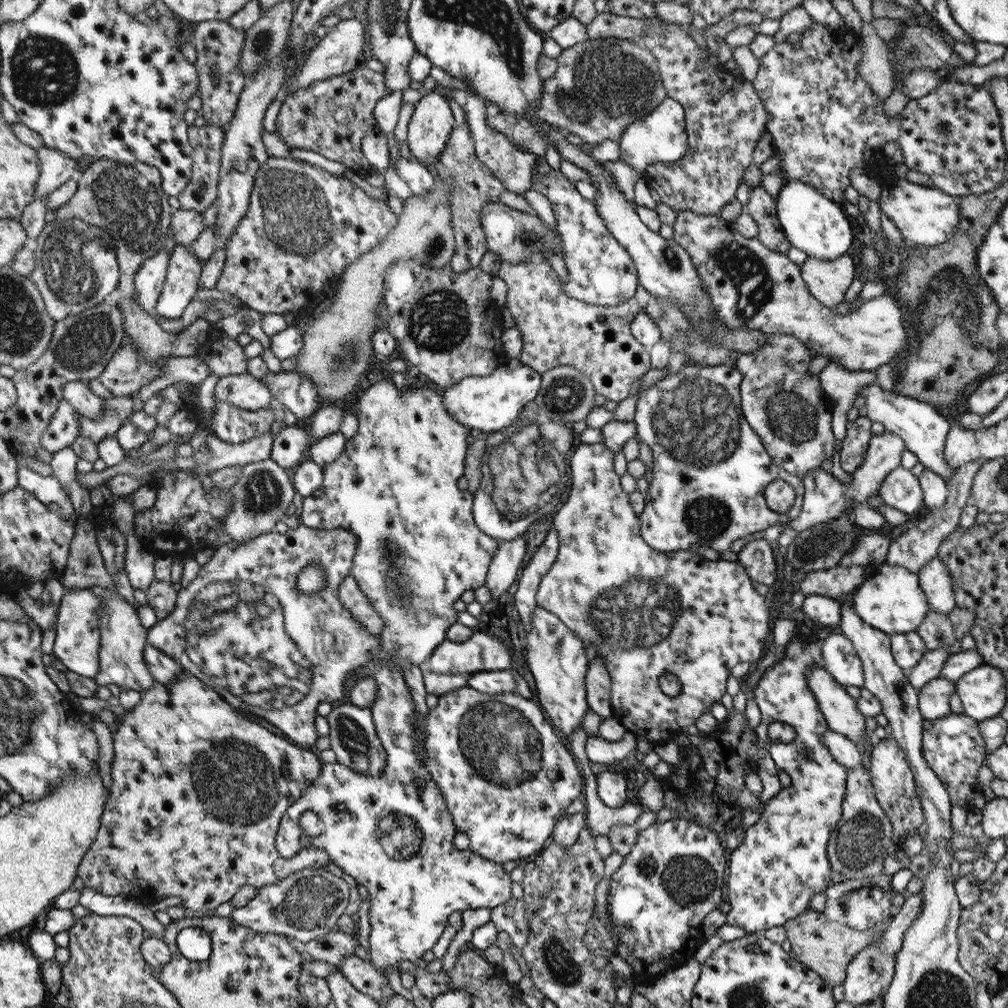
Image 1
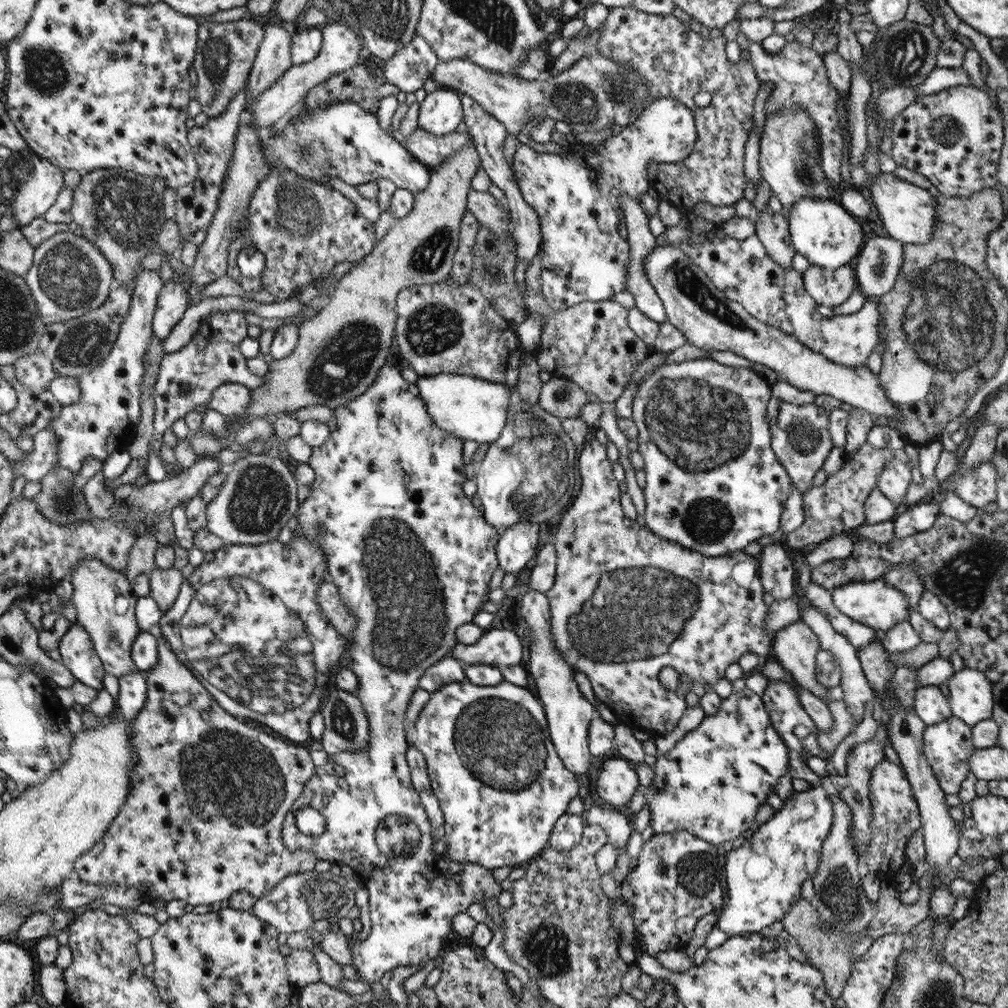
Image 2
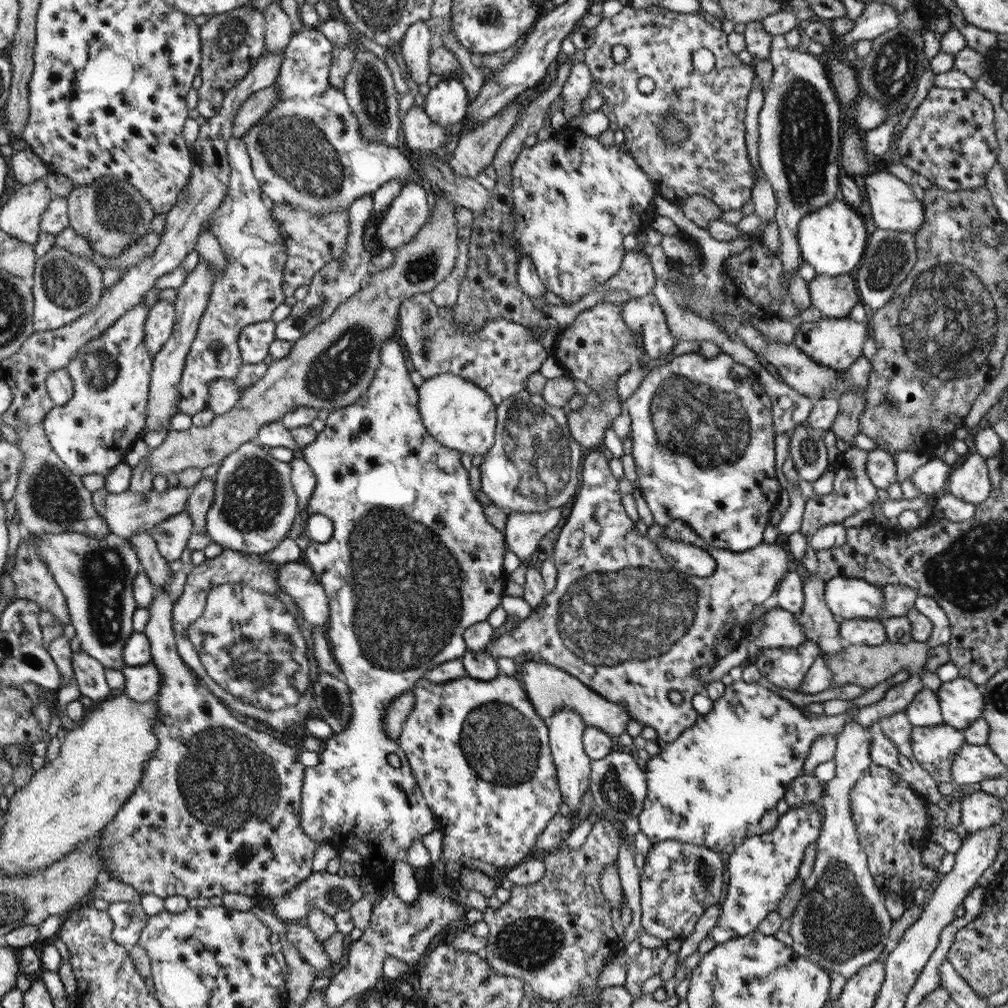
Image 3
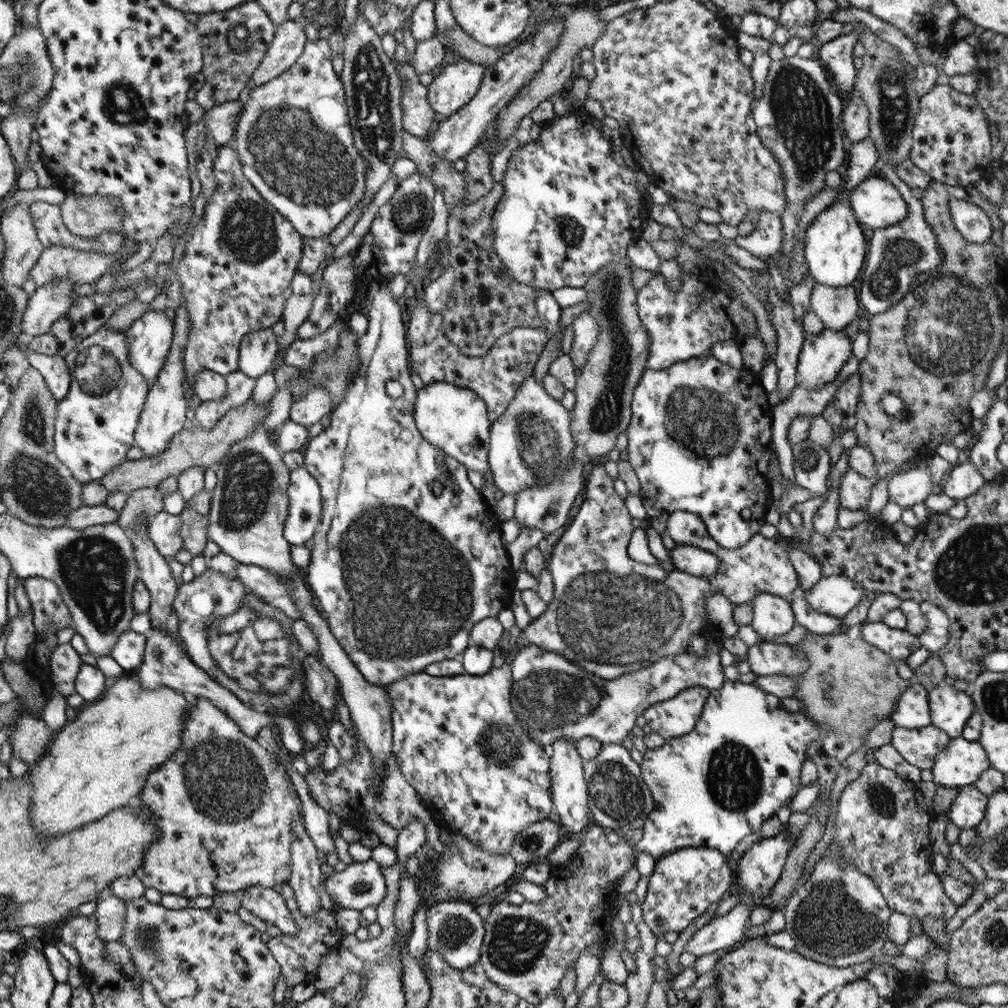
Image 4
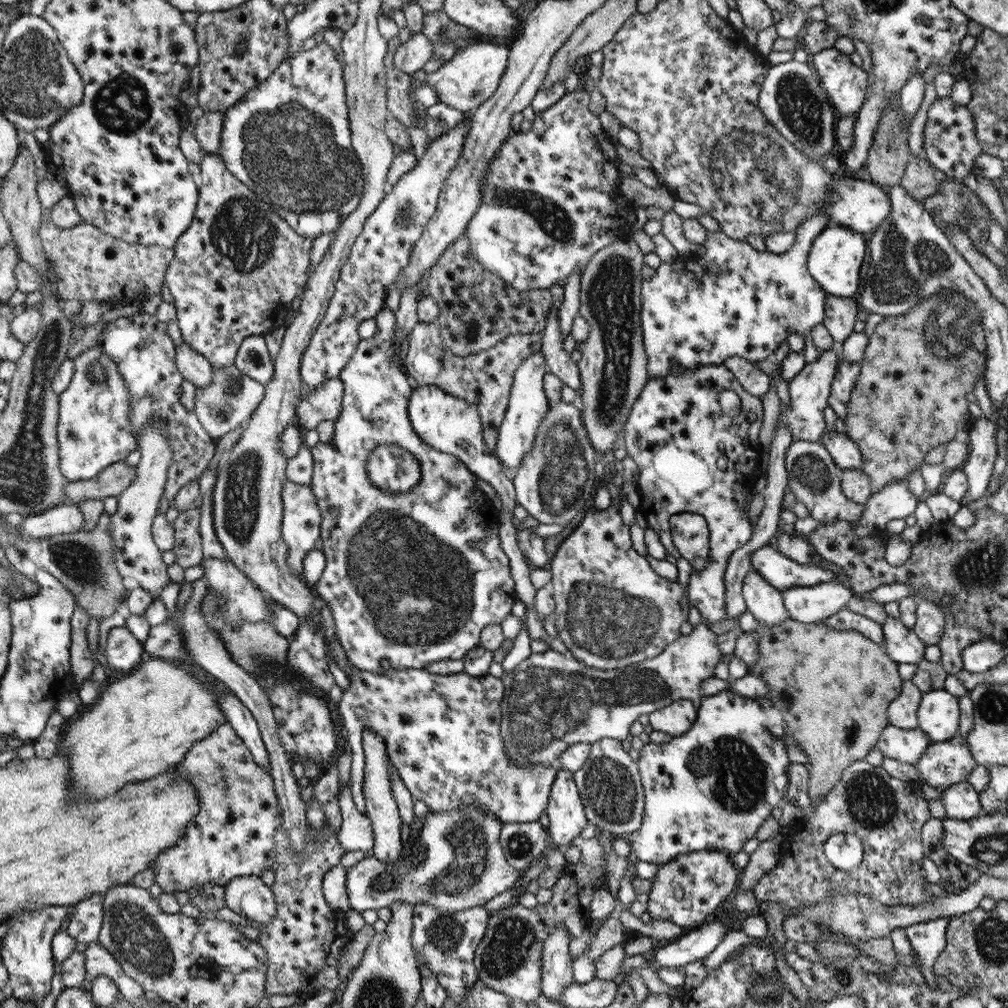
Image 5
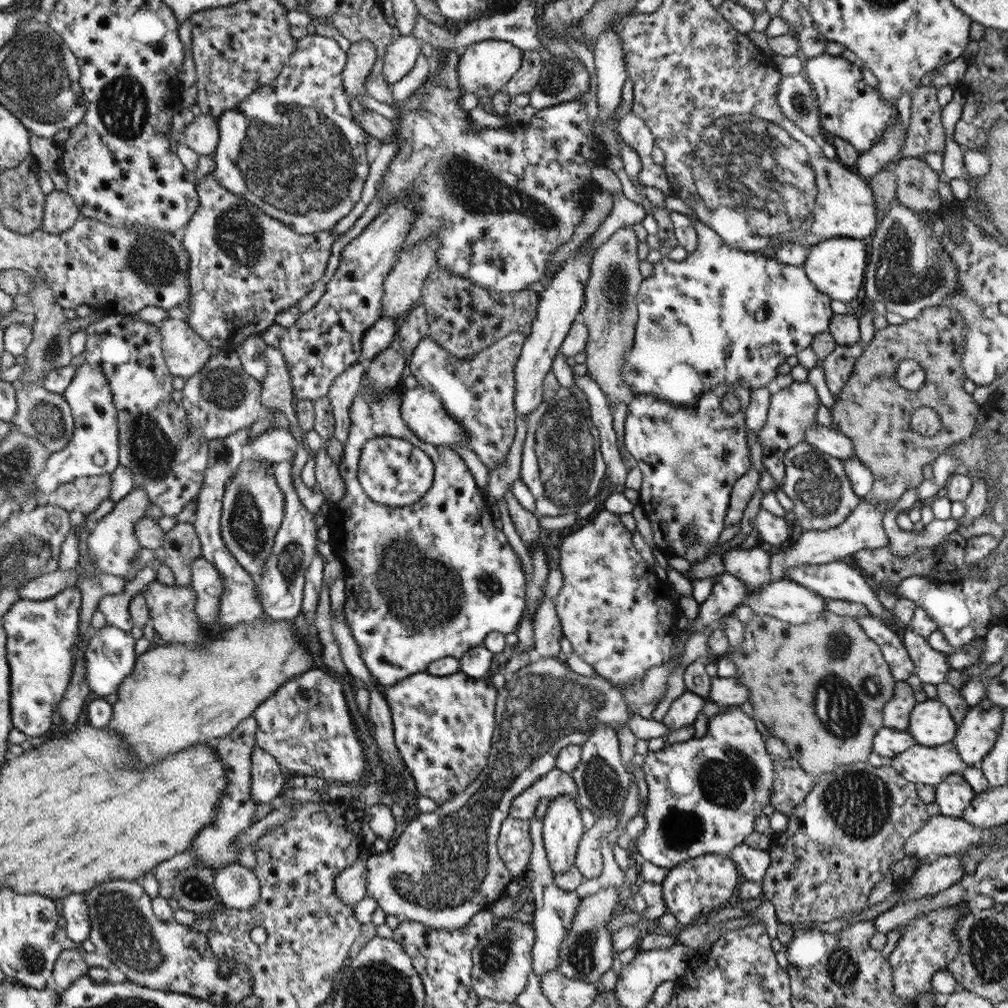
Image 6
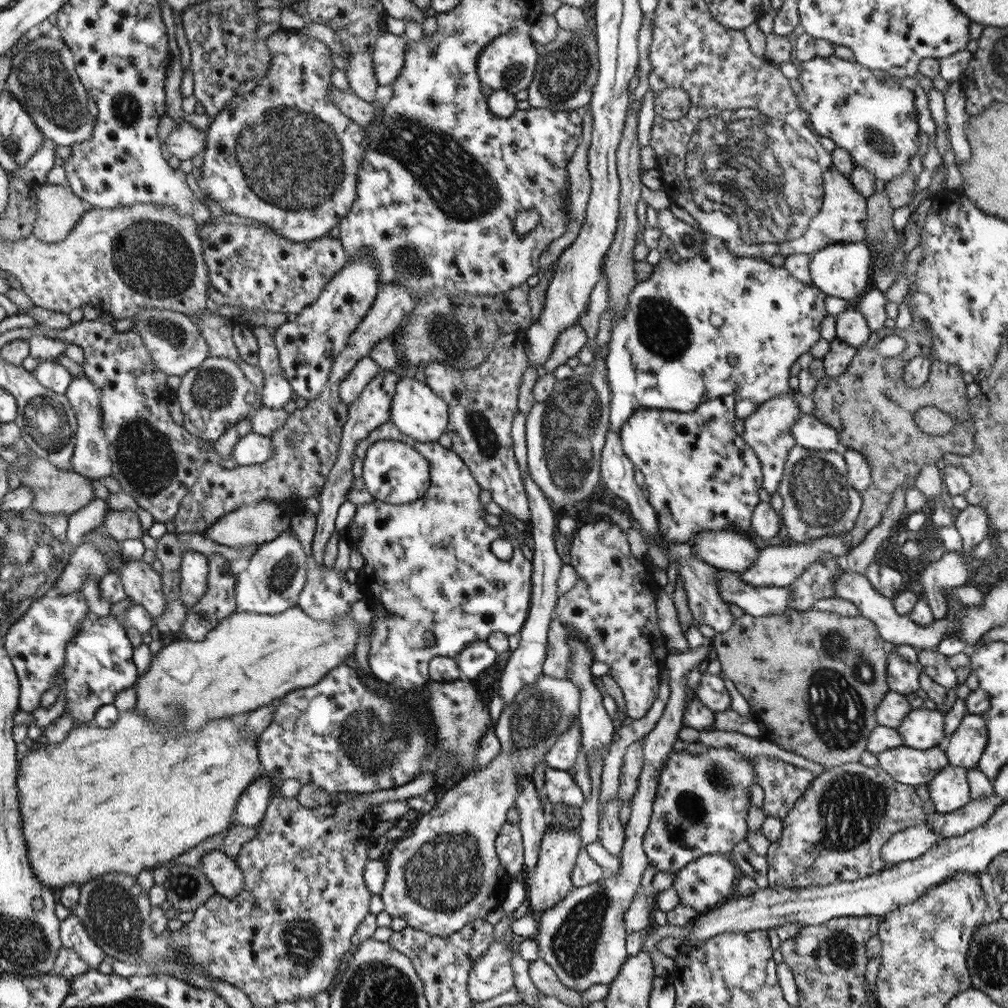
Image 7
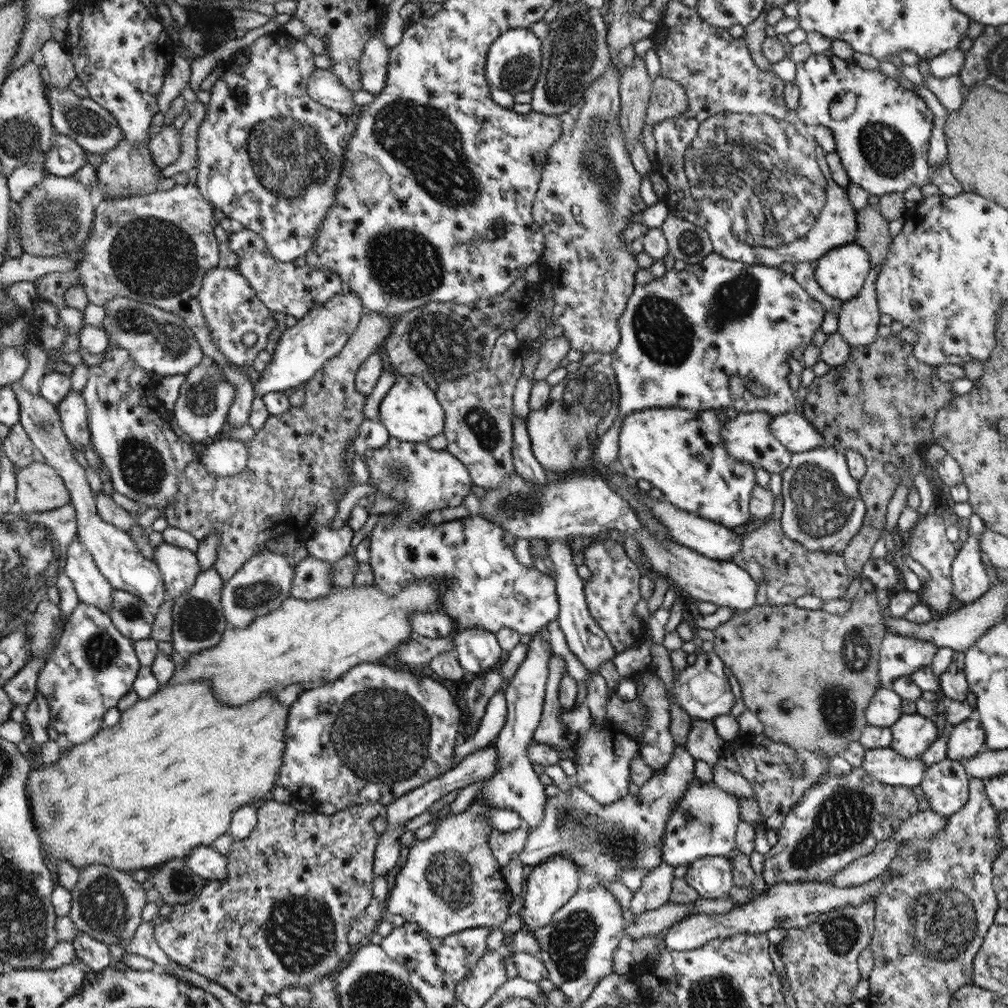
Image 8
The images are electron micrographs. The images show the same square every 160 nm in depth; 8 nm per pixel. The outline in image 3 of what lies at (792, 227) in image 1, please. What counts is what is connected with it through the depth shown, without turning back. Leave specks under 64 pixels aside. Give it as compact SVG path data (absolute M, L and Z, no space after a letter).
M841 197L807 213L798 225L798 245L804 261L820 276L842 276L858 267L866 249L868 234L860 213Z

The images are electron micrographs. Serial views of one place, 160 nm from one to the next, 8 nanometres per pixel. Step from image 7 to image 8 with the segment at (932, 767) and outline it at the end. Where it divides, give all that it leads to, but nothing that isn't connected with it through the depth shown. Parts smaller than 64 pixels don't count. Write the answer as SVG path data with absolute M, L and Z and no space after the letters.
M890 747L866 749L860 768L866 772L866 776L872 776L876 782L888 786L921 785L926 773L920 757L908 760L904 756L898 756Z

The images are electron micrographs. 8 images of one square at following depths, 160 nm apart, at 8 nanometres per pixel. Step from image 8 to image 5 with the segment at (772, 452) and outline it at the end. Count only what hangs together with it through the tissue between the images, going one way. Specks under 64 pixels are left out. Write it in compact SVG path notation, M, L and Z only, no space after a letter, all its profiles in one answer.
M833 349L821 351L817 360L807 363L789 383L789 397L791 400L784 404L777 422L778 427L789 428L792 431L794 441L806 440L816 442L821 440L821 436L826 432L826 422L824 421L824 410L829 406L828 397L830 397L830 386L834 381L834 376L839 365L839 358Z

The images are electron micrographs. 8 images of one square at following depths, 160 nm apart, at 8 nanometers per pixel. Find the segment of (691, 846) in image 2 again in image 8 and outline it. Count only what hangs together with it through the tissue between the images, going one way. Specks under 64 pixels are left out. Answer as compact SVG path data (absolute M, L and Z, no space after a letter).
M704 856L688 867L684 880L702 899L729 895L733 887L732 865L729 857Z

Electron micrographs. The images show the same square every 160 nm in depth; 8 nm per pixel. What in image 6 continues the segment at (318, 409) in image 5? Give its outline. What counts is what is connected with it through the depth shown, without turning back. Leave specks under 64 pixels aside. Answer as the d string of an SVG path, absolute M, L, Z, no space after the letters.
M362 359L348 367L332 384L327 399L331 401L332 411L335 415L335 437L342 442L348 438L350 428L349 410L354 397L361 391L362 380L367 374L367 362Z

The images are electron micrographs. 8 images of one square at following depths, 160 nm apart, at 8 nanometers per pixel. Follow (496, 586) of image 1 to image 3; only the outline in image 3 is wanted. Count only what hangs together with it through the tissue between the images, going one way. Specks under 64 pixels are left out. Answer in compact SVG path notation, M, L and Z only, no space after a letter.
M562 507L549 508L544 512L514 512L508 515L504 530L505 548L527 562L538 550L538 542L546 532L557 526L562 516Z

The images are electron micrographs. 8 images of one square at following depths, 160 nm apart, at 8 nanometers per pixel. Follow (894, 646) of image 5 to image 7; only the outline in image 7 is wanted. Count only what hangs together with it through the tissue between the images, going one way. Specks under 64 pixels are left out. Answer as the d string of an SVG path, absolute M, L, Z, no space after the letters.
M937 649L917 650L917 662L921 672L947 690L956 685L960 686L972 675L969 657L968 651L944 656Z

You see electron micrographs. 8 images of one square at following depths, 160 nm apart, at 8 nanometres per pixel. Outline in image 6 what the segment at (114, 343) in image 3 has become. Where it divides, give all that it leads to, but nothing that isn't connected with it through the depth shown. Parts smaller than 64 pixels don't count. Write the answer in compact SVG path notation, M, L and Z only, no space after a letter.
M83 363L63 396L72 410L74 428L71 439L62 450L51 453L45 469L38 475L33 488L35 496L29 500L31 508L49 504L50 496L61 484L88 476L110 475L118 466L118 409L106 373L100 366Z

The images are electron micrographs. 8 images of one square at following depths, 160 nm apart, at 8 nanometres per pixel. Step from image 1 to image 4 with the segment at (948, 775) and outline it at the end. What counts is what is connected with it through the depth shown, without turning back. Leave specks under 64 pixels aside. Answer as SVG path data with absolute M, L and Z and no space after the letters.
M930 725L920 729L895 727L890 743L906 762L922 771L932 769L934 759L950 740L948 734Z

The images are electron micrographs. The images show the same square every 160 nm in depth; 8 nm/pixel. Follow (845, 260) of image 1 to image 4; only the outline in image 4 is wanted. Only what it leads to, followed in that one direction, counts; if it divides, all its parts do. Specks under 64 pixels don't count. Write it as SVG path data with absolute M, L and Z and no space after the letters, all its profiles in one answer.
M816 283L810 308L822 320L824 327L835 331L844 331L860 312L858 294L852 285L832 288Z

